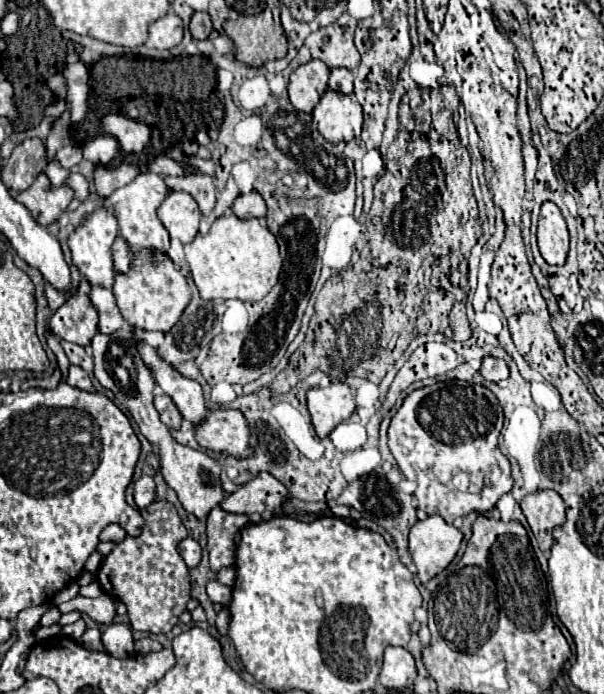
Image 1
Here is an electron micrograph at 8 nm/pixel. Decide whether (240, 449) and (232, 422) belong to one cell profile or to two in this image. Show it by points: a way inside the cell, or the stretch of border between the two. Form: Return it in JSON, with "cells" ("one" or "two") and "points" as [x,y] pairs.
{"cells":"one","points":[[241,433]]}

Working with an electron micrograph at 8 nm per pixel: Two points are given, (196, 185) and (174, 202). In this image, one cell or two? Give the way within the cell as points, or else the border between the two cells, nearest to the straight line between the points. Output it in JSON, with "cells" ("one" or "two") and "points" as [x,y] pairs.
{"cells":"two","points":[[170,191],[190,193],[204,216]]}

